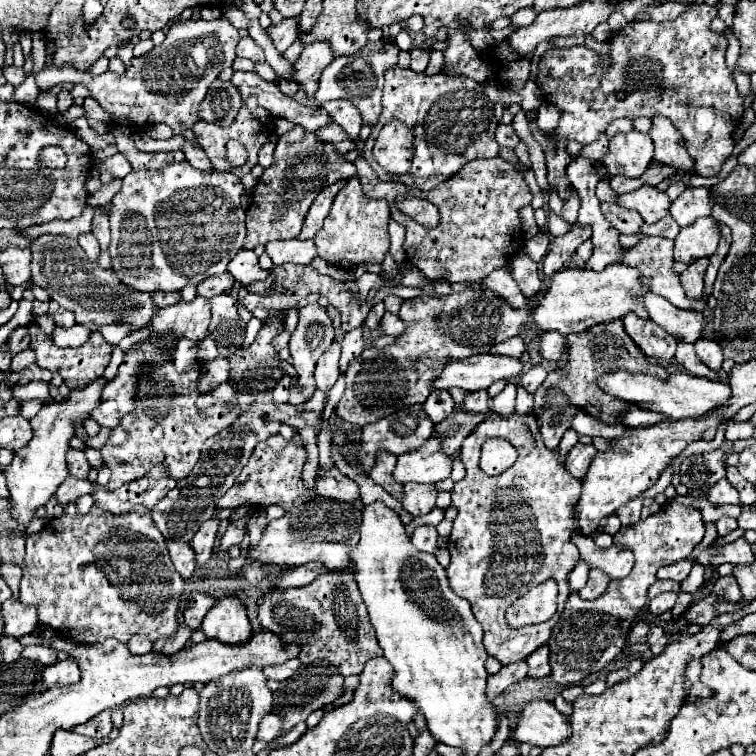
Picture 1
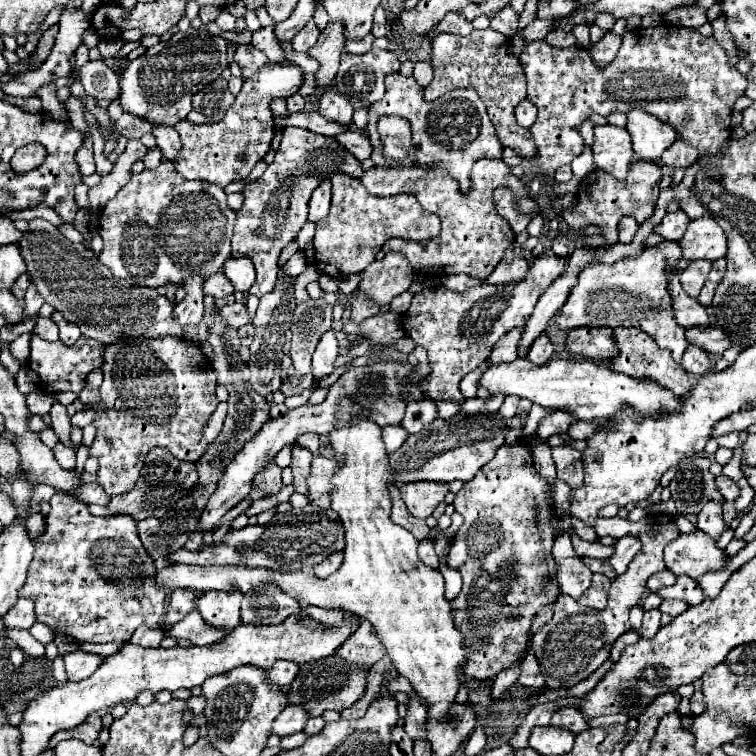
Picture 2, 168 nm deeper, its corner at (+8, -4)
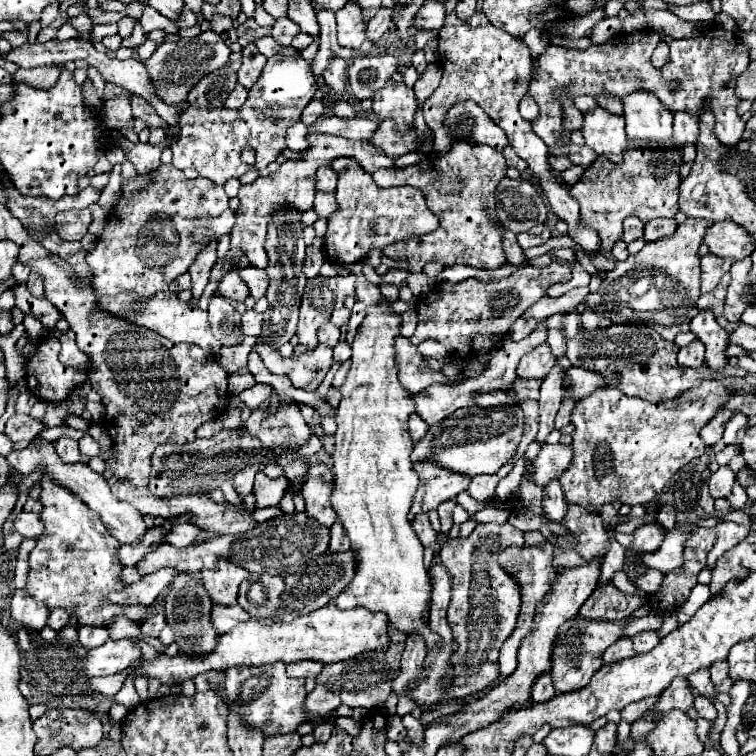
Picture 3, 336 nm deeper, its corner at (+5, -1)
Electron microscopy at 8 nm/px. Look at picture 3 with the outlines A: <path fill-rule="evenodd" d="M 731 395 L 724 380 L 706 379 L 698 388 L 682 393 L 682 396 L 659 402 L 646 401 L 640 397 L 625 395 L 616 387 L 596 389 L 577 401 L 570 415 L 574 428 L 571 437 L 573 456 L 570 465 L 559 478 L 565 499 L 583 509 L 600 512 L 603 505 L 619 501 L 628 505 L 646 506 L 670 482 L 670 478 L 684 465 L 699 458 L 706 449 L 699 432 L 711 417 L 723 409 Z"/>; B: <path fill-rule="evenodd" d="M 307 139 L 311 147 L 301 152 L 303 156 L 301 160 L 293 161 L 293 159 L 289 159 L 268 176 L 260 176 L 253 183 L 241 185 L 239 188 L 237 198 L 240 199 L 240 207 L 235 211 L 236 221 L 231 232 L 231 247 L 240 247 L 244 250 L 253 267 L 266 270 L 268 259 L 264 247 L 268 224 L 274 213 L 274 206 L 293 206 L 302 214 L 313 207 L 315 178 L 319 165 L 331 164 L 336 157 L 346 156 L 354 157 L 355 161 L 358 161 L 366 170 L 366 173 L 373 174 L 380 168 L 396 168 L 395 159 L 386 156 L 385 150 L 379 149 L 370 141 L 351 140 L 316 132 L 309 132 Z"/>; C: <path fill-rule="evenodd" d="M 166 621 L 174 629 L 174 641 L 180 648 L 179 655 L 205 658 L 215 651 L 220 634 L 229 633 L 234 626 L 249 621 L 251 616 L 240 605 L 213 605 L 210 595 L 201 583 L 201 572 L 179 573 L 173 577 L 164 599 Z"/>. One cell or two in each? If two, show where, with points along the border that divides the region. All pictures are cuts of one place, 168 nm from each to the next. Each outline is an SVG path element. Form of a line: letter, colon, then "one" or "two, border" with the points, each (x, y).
A: one
B: one
C: two, border (213, 605), (210, 612), (210, 622), (219, 634)

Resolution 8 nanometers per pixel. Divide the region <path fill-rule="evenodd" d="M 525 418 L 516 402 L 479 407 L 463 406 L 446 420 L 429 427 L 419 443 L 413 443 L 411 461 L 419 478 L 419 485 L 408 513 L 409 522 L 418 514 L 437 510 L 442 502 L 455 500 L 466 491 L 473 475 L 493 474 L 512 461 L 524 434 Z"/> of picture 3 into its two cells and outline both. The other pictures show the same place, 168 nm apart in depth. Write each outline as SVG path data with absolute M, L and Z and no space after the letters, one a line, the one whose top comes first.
M516 402L479 407L475 404L463 406L446 420L429 427L419 443L413 443L411 461L435 461L455 473L473 475L493 474L502 465L512 461L524 434L525 418L520 404Z
M417 461L413 463L413 468L418 475L419 485L407 515L409 522L413 522L418 514L437 510L442 502L455 500L470 485L469 475L449 471L435 461Z

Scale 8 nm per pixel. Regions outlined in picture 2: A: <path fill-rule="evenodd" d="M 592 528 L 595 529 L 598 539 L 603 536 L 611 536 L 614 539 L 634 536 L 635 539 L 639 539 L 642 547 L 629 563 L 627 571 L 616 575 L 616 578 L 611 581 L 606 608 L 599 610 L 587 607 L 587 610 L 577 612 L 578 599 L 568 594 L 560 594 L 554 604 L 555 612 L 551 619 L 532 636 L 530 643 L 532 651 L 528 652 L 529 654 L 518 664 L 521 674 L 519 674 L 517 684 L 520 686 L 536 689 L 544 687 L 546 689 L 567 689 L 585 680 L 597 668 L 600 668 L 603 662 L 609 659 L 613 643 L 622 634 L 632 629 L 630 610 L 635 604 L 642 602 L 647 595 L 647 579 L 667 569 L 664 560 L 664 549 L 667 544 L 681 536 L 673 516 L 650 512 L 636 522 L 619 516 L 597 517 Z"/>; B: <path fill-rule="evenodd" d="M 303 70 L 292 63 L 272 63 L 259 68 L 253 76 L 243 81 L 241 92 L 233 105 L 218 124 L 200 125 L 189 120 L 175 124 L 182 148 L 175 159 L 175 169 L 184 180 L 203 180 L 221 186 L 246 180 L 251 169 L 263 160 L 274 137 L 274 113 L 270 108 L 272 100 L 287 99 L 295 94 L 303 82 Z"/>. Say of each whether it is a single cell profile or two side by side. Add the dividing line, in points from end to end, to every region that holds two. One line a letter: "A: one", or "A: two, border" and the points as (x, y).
A: two, border (532, 650), (544, 678), (545, 686)
B: one

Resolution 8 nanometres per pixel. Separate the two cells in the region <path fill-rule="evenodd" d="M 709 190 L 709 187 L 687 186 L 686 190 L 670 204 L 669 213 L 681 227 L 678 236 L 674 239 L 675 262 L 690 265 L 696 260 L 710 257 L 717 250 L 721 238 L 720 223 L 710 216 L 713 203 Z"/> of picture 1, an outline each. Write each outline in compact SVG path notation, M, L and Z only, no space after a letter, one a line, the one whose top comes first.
M688 187L670 204L669 213L680 227L694 224L698 218L711 215L713 206L710 198L710 188Z
M712 216L695 220L690 226L681 227L674 239L675 262L692 264L714 254L721 238L720 223Z

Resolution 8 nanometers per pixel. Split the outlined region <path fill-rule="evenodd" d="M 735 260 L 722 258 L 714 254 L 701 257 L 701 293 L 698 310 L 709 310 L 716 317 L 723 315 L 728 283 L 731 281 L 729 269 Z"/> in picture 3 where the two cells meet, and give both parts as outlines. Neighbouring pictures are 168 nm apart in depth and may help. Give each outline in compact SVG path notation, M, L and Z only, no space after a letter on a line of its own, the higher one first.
M707 254L701 257L701 293L714 291L718 286L720 278L725 276L732 268L735 260L731 258L722 258L714 254Z
M727 272L725 273L725 276L720 278L718 286L716 287L716 289L714 289L714 291L704 293L698 299L698 310L712 311L712 313L714 313L716 317L720 317L721 315L723 315L725 299L727 295L726 288L728 288L728 283L730 283L730 281L731 276L729 275L729 272Z

